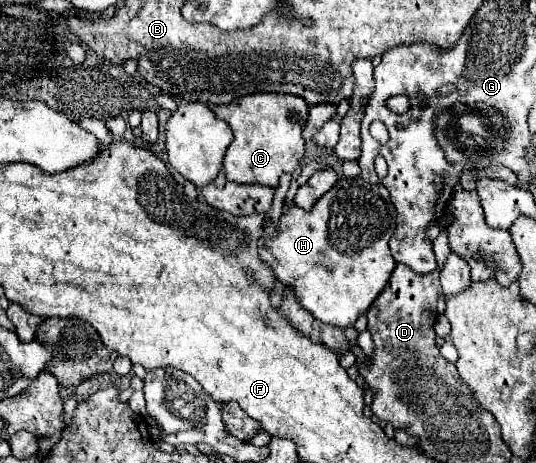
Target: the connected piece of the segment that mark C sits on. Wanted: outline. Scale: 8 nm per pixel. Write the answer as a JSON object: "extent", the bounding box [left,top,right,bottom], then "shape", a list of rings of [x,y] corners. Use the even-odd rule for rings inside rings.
{"extent":[210,92,308,188],"shape":[[[258,92],[258,94],[248,94],[236,102],[230,102],[226,106],[210,106],[214,108],[214,114],[222,118],[224,122],[230,124],[234,132],[234,140],[224,156],[224,172],[230,182],[236,184],[260,184],[268,188],[278,186],[278,178],[284,172],[294,172],[304,156],[304,138],[302,138],[302,128],[306,126],[306,114],[308,114],[308,104],[304,98],[292,96],[292,94],[270,94],[270,92]]]}

